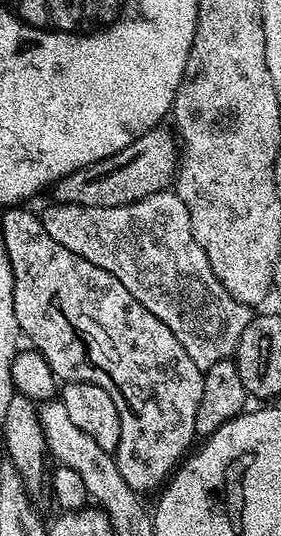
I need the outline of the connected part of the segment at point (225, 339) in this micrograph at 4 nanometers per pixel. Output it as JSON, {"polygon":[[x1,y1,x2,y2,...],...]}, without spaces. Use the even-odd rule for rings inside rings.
{"polygon":[[166,190,159,194,151,194,134,204,127,206,91,206,84,208,78,204,50,203,50,208,40,209,39,215,43,230,59,242,59,246,67,246,71,254,79,254,79,258,87,258,91,266,99,266,107,270,127,290,131,290,140,304,191,354,191,358,202,370,211,367,215,362,228,360,236,353,239,338,243,338,243,330,247,330,251,319,250,305,240,304,231,293,215,278,215,270,211,270,211,262,207,262,207,254,199,242,195,242,195,234,191,230,191,218,187,214,187,206,177,197,176,191]]}

